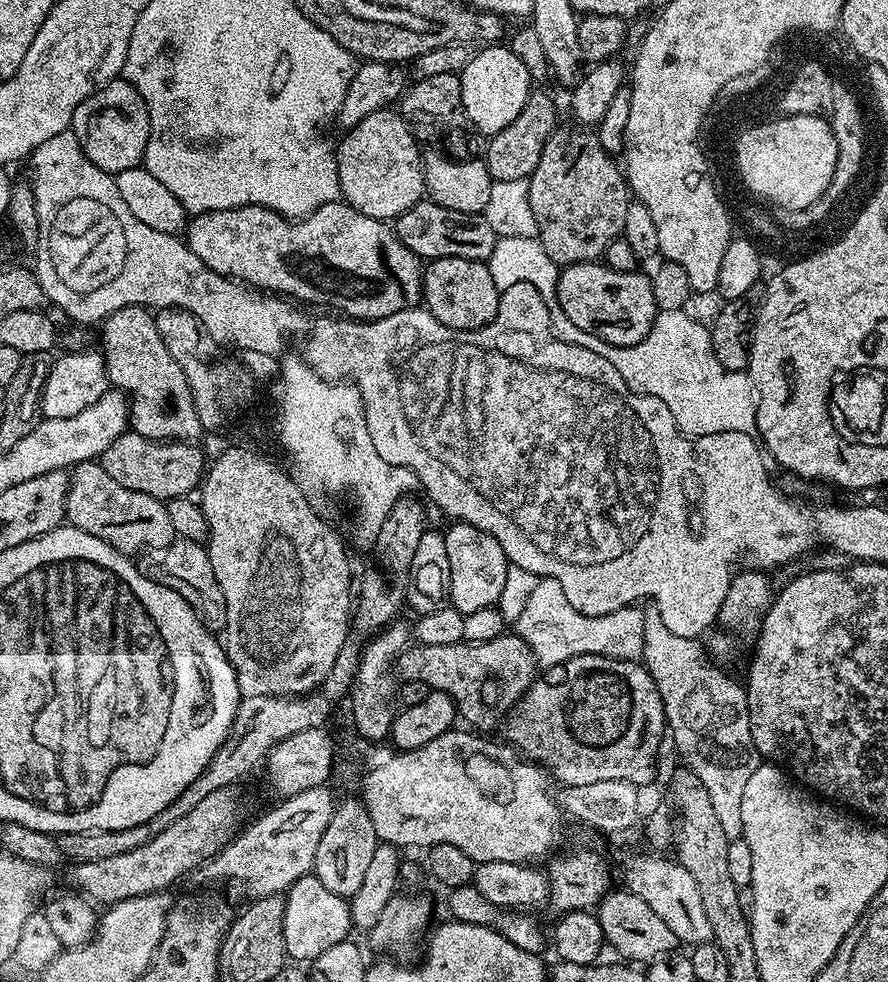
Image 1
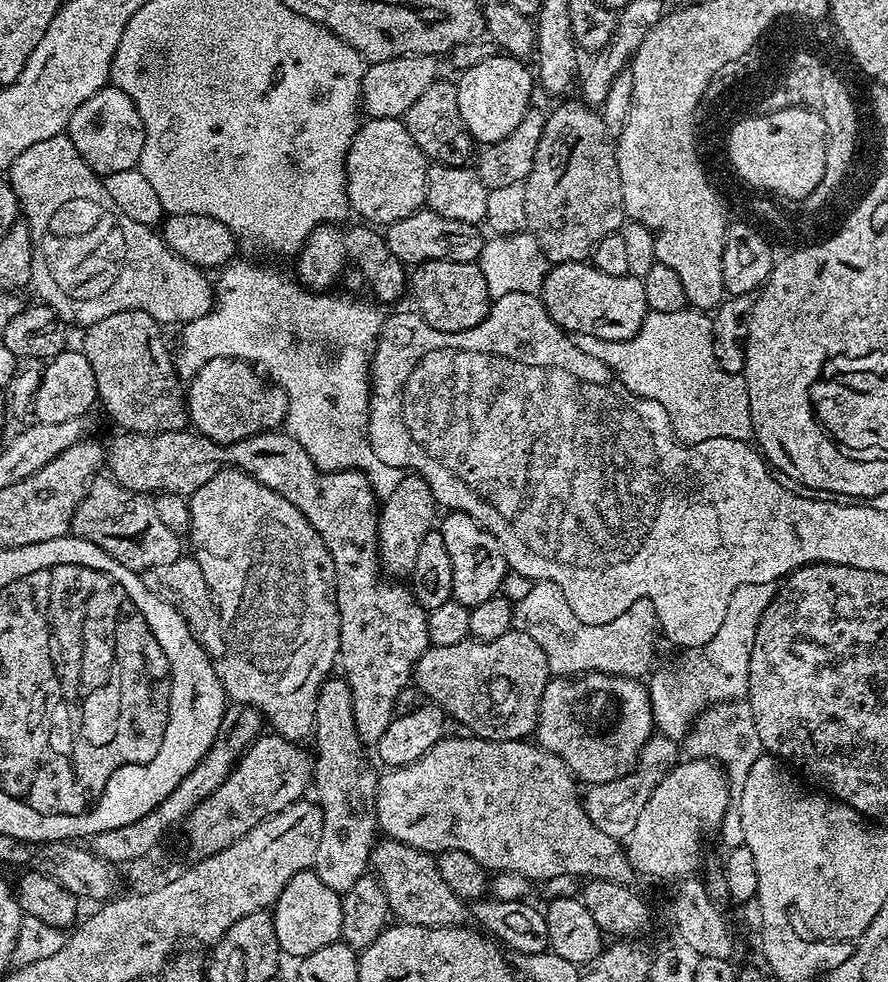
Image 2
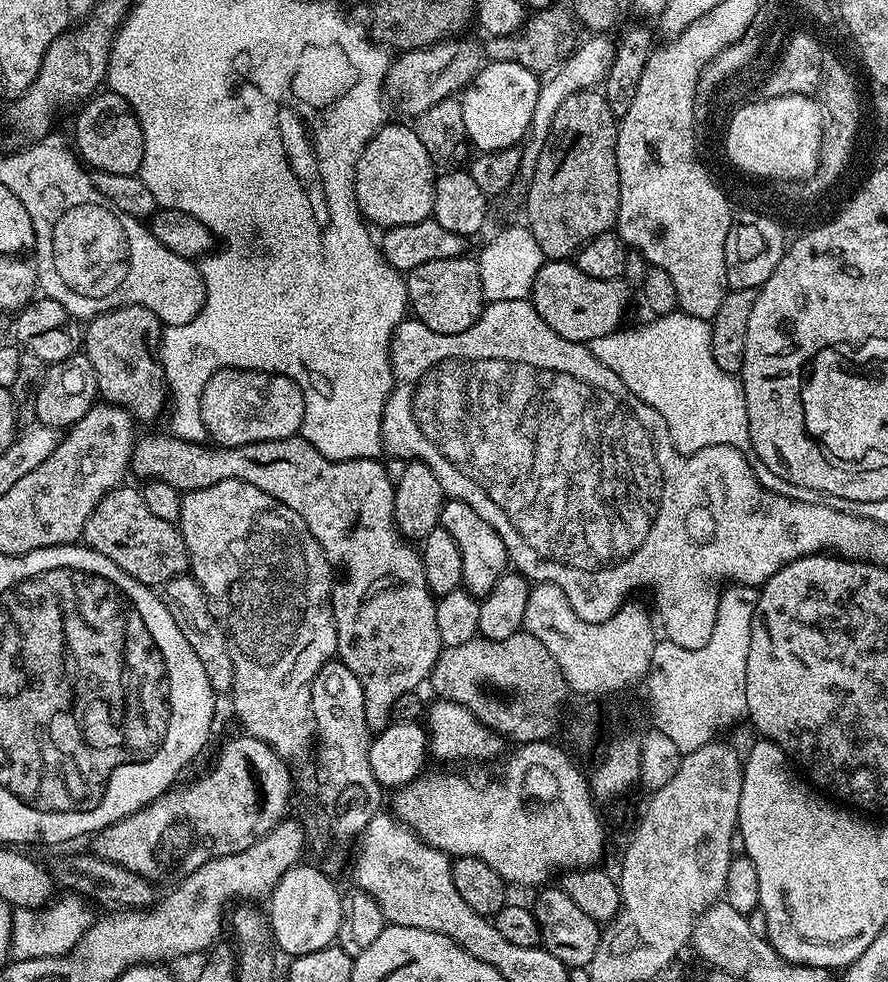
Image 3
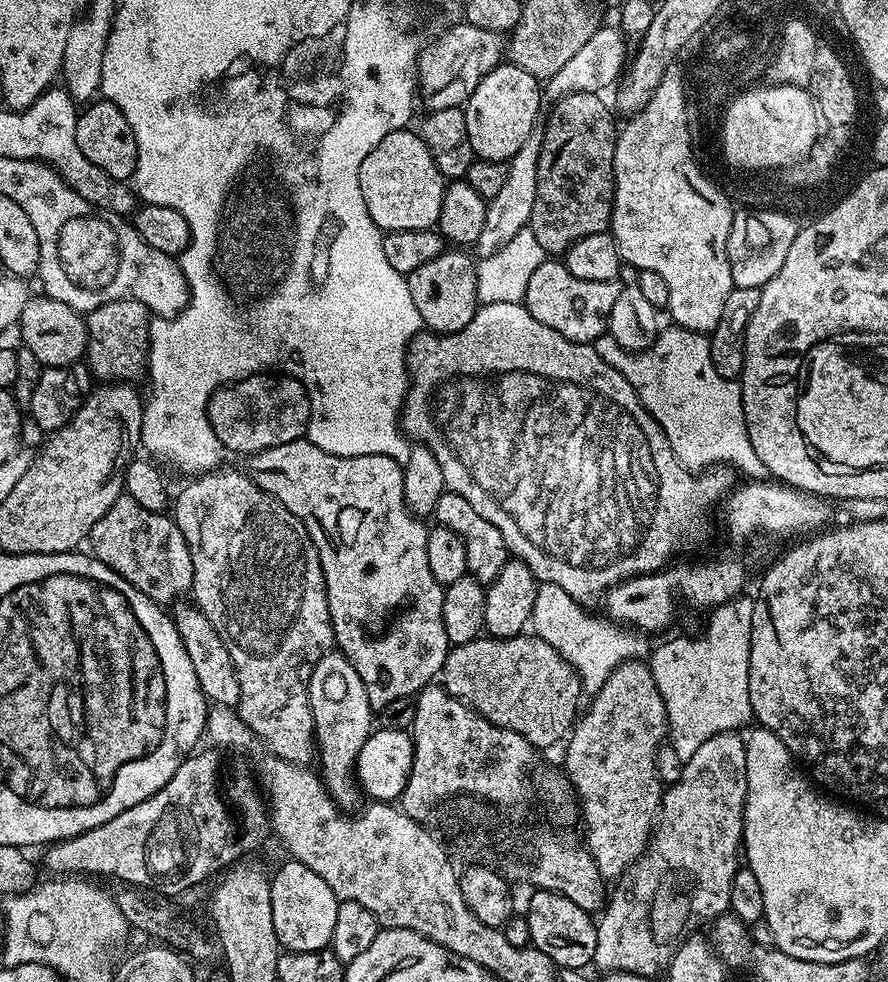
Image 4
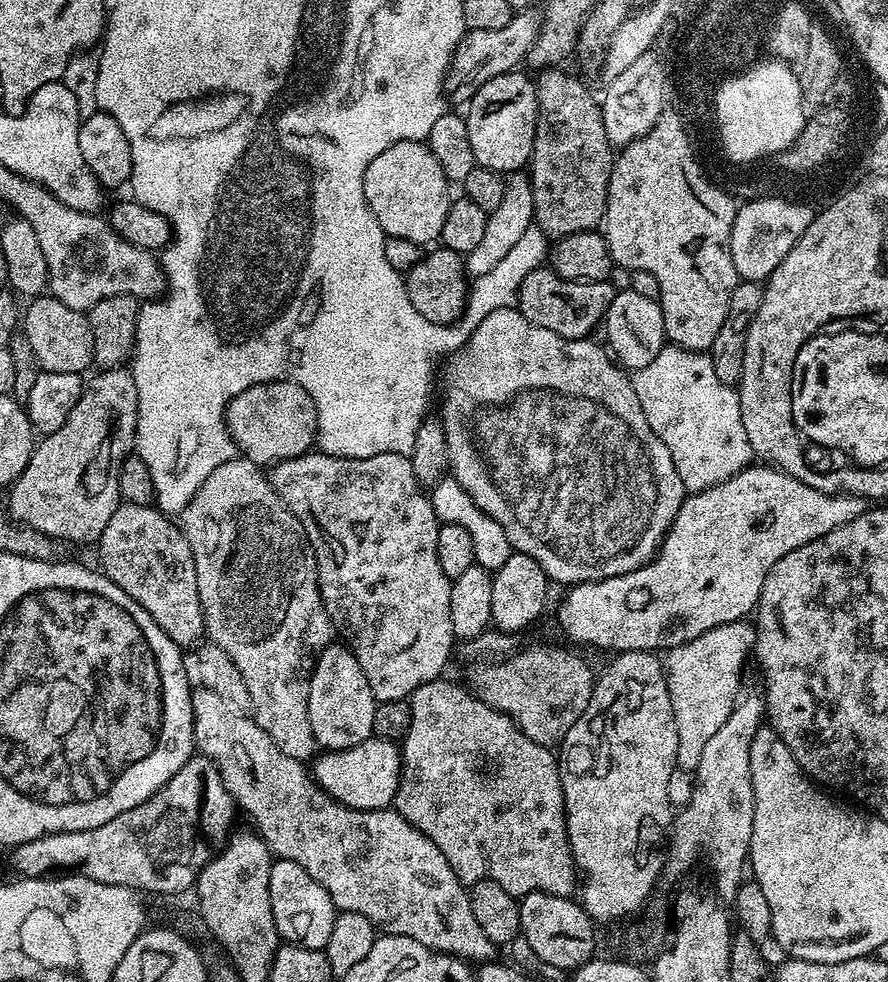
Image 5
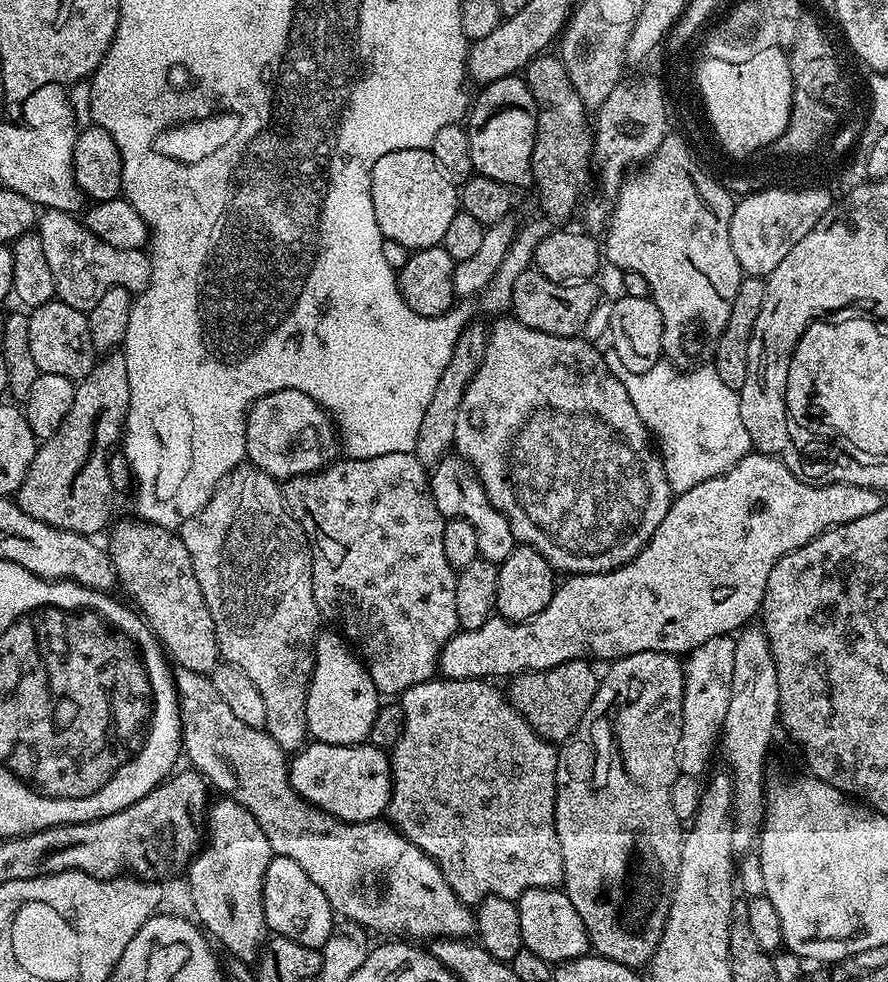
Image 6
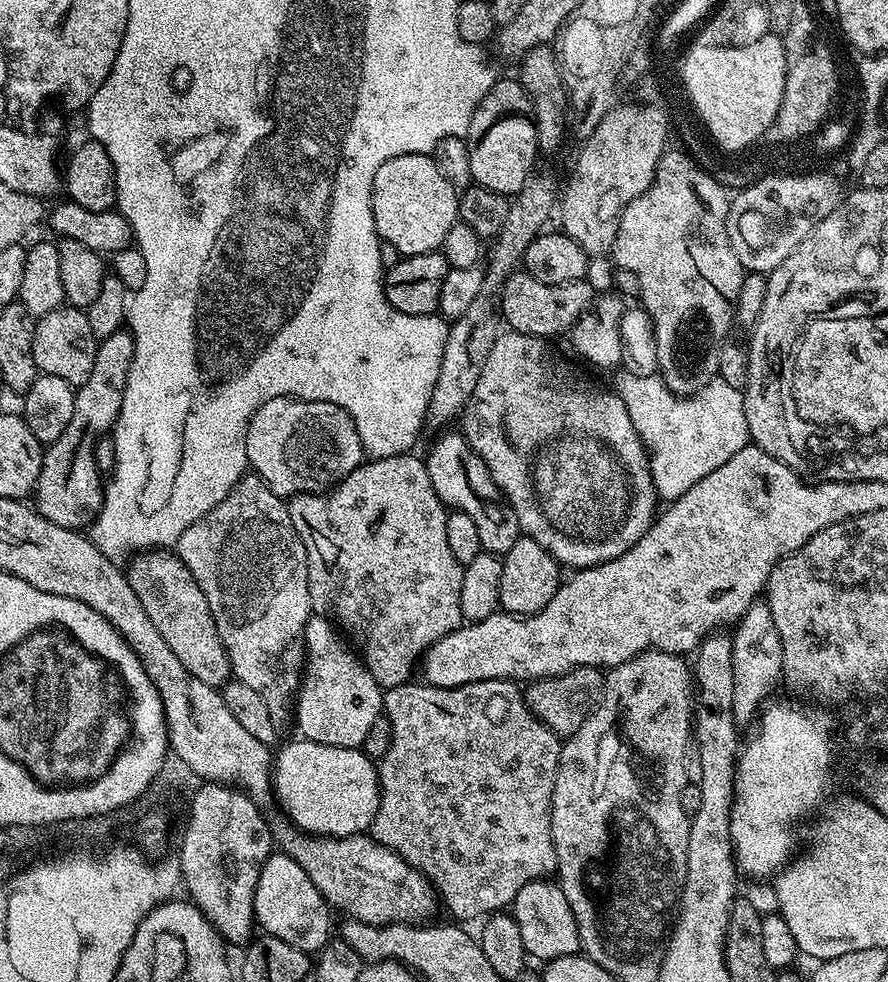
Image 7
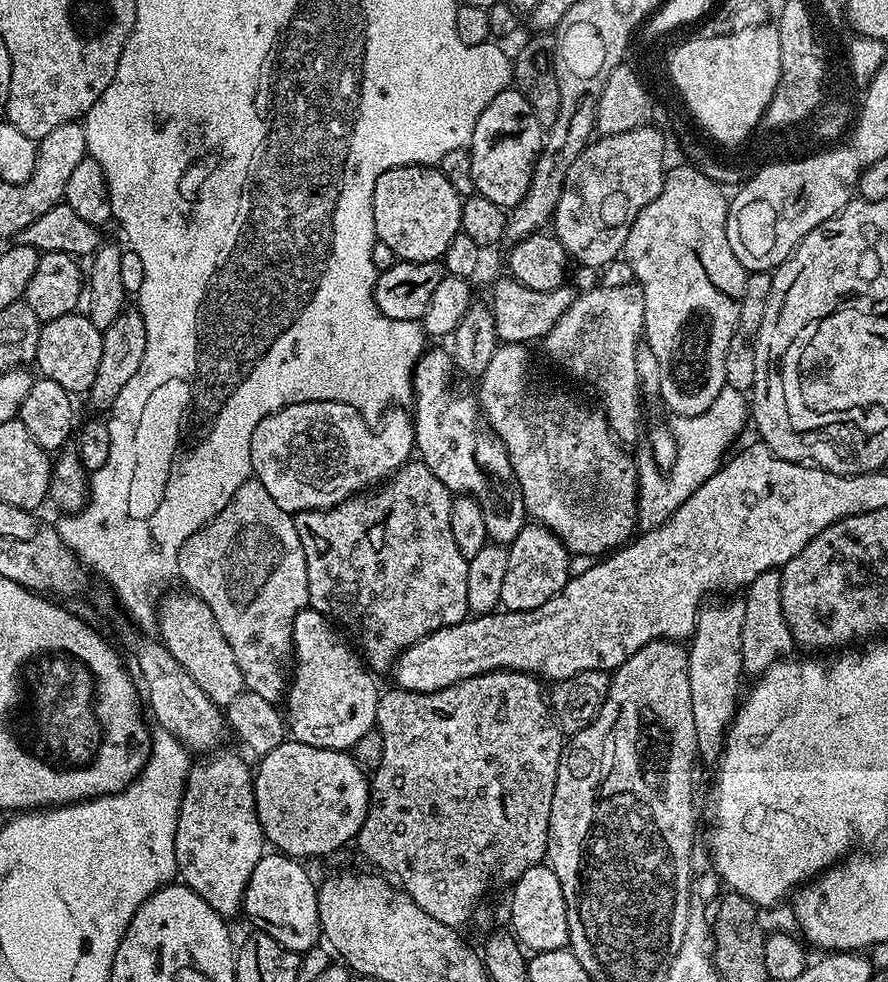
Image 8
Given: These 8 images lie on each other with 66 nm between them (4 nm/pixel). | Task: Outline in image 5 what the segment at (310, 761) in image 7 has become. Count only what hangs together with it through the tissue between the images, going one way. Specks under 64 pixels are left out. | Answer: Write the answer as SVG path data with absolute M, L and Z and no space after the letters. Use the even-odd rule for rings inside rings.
M373 734L358 742L358 746L350 746L337 752L321 751L315 757L310 771L320 789L333 796L338 803L347 808L357 808L359 812L369 812L387 808L395 801L400 785L401 763L401 745L397 741Z

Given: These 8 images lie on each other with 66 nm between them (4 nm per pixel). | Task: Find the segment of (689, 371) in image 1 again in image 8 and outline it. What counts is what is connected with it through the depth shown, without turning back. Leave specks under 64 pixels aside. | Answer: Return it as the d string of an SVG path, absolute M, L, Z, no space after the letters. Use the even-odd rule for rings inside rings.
M727 386L702 414L672 416L670 429L677 443L677 458L672 468L663 472L652 462L641 463L638 468L639 527L644 530L656 528L666 518L670 518L670 514L674 514L674 510L678 510L678 506L682 506L682 502L686 502L686 498L690 498L690 494L694 494L694 490L698 490L698 486L710 478L710 474L719 470L729 455L728 447L735 442L736 435L749 420L750 404L745 393Z

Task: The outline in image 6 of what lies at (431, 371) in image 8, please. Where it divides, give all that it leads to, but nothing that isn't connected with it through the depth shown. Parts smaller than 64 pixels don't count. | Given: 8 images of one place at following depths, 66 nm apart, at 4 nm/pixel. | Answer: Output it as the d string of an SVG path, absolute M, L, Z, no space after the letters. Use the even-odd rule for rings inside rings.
M447 454L442 457L431 469L430 483L434 506L438 506L445 518L461 516L466 522L470 522L470 526L474 526L475 532L478 533L479 559L489 560L499 566L503 560L510 558L518 543L510 530L510 522L506 522L502 513L492 505L482 482L463 456Z

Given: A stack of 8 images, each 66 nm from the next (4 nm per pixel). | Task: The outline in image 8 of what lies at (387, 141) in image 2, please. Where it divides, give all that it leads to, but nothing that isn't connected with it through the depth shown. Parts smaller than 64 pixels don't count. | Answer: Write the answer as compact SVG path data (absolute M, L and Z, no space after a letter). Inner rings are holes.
M403 164L386 170L374 182L372 209L377 240L390 246L397 261L430 262L440 260L450 246L450 238L460 231L462 197L446 182L439 167Z

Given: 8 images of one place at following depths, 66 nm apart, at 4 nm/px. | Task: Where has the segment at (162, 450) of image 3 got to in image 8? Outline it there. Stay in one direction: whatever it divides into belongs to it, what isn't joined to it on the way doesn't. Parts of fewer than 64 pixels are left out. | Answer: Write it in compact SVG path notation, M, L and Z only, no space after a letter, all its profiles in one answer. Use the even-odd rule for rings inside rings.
M412 458L383 481L382 486L359 498L345 500L333 508L295 513L298 538L306 554L308 603L317 612L331 617L341 629L349 628L354 635L360 636L359 651L373 673L381 674L387 668L389 671L406 649L434 634L434 630L469 619L466 602L468 560L458 550L450 531L452 498L453 493L447 486L438 482L419 458Z

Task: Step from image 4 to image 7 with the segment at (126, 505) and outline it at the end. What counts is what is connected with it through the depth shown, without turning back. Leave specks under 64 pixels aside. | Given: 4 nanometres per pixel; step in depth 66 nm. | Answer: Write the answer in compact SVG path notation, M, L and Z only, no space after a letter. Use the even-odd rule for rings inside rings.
M149 550L131 557L127 565L126 575L134 594L138 594L138 602L142 602L142 610L150 614L150 622L154 622L154 630L166 638L166 646L174 650L178 662L194 674L206 686L220 688L229 683L232 667L224 649L222 638L216 629L214 614L210 614L210 602L206 602L206 594L194 582L194 574L179 556L172 550Z

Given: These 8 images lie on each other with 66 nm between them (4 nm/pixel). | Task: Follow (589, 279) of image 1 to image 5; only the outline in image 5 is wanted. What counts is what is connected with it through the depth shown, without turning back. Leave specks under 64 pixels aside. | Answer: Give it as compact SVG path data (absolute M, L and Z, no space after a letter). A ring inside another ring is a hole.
M541 266L530 270L522 281L518 311L534 326L546 326L546 330L554 330L567 340L583 340L595 328L601 327L607 307L614 295L611 283L582 282L581 280L563 280L551 267Z

